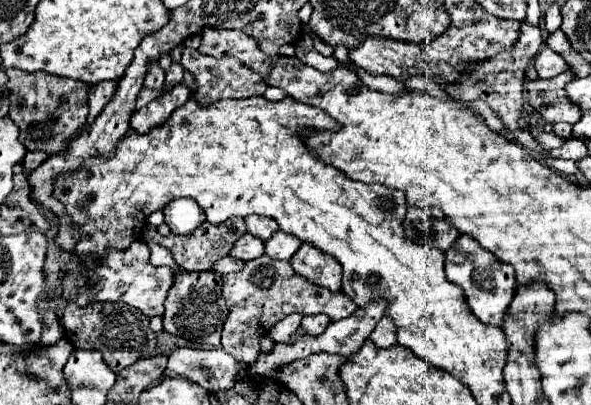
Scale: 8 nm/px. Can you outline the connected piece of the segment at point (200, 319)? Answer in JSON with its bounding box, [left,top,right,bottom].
[149,243,227,347]

